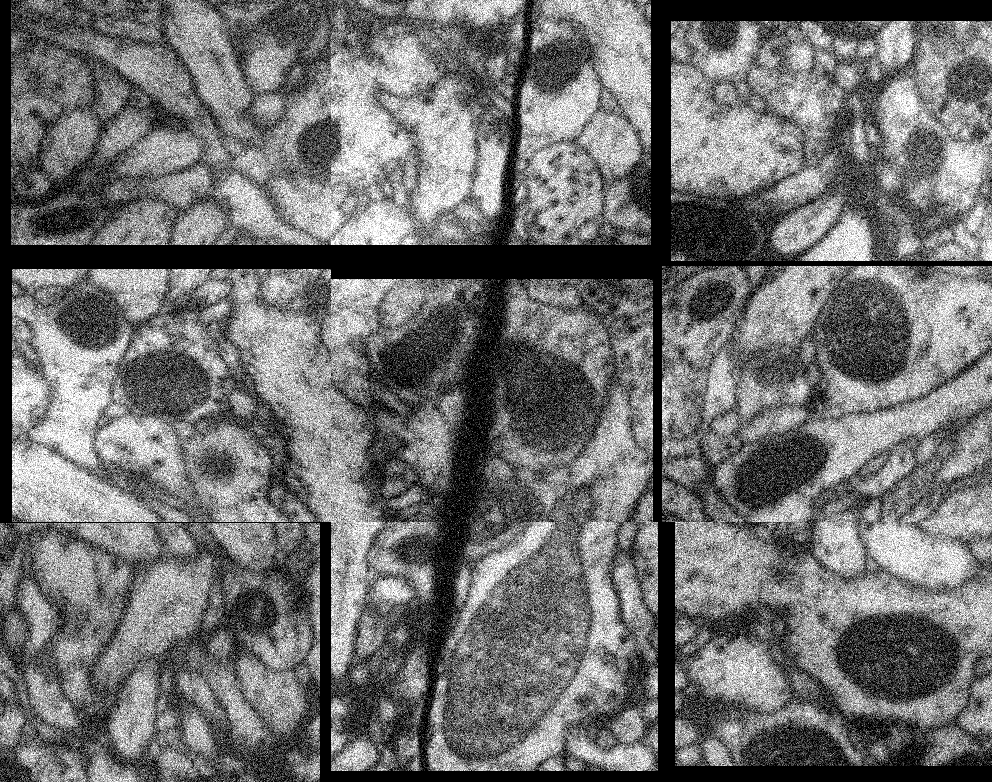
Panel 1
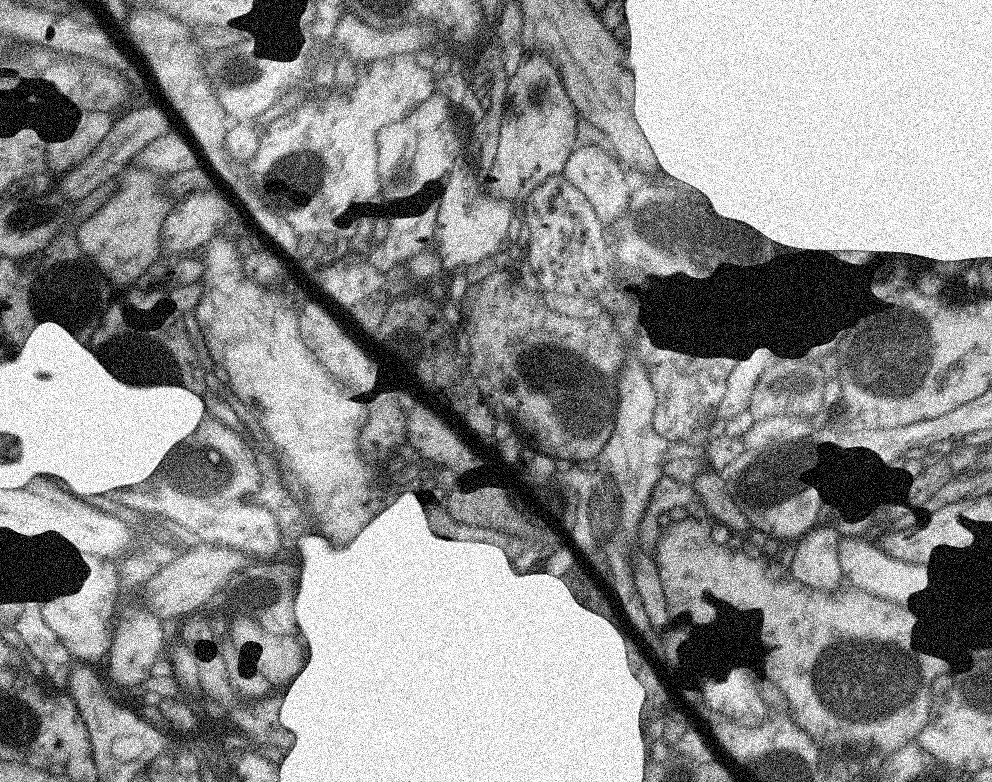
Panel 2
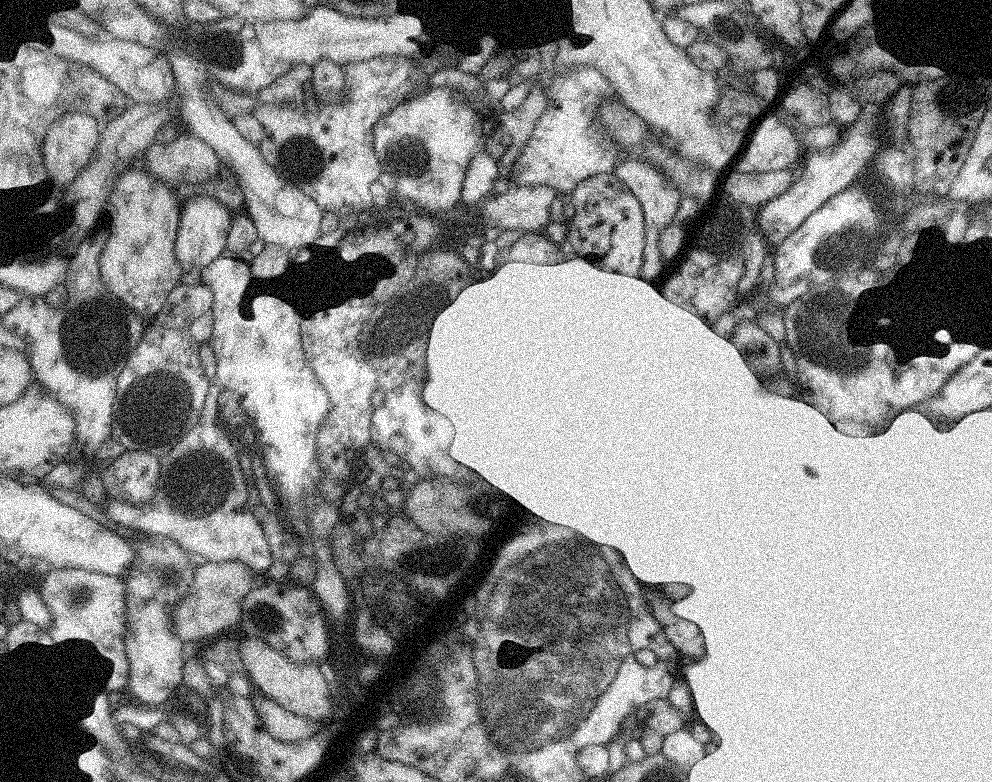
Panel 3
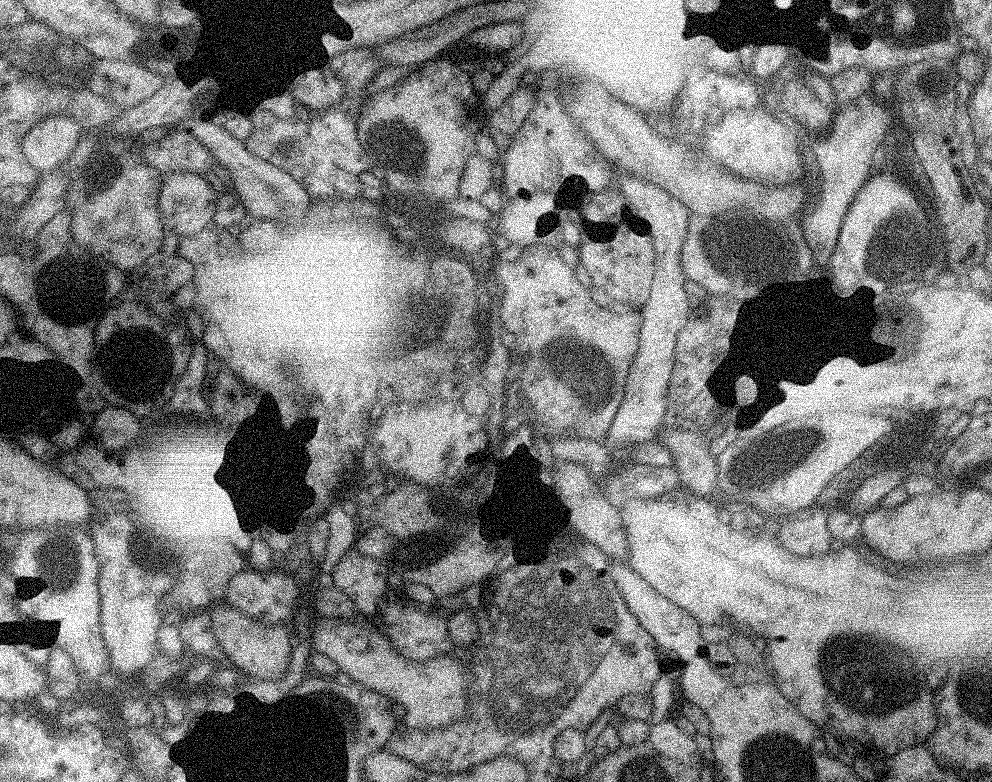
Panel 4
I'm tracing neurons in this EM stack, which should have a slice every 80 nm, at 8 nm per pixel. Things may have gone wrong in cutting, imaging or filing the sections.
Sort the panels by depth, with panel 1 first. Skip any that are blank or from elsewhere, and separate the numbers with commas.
1, 2, 3, 4

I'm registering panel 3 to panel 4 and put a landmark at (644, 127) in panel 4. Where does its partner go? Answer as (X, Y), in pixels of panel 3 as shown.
(659, 132)

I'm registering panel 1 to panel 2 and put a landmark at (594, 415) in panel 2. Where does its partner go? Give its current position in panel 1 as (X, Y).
(565, 418)

